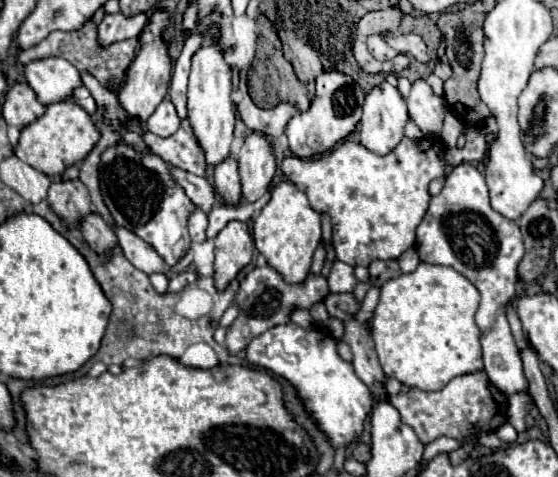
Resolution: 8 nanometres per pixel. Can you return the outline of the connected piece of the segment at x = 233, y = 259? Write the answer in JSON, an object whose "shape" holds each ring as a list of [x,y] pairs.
{"shape":[[[231,220],[215,236],[215,286],[223,290],[251,262],[253,238],[247,224]]]}

